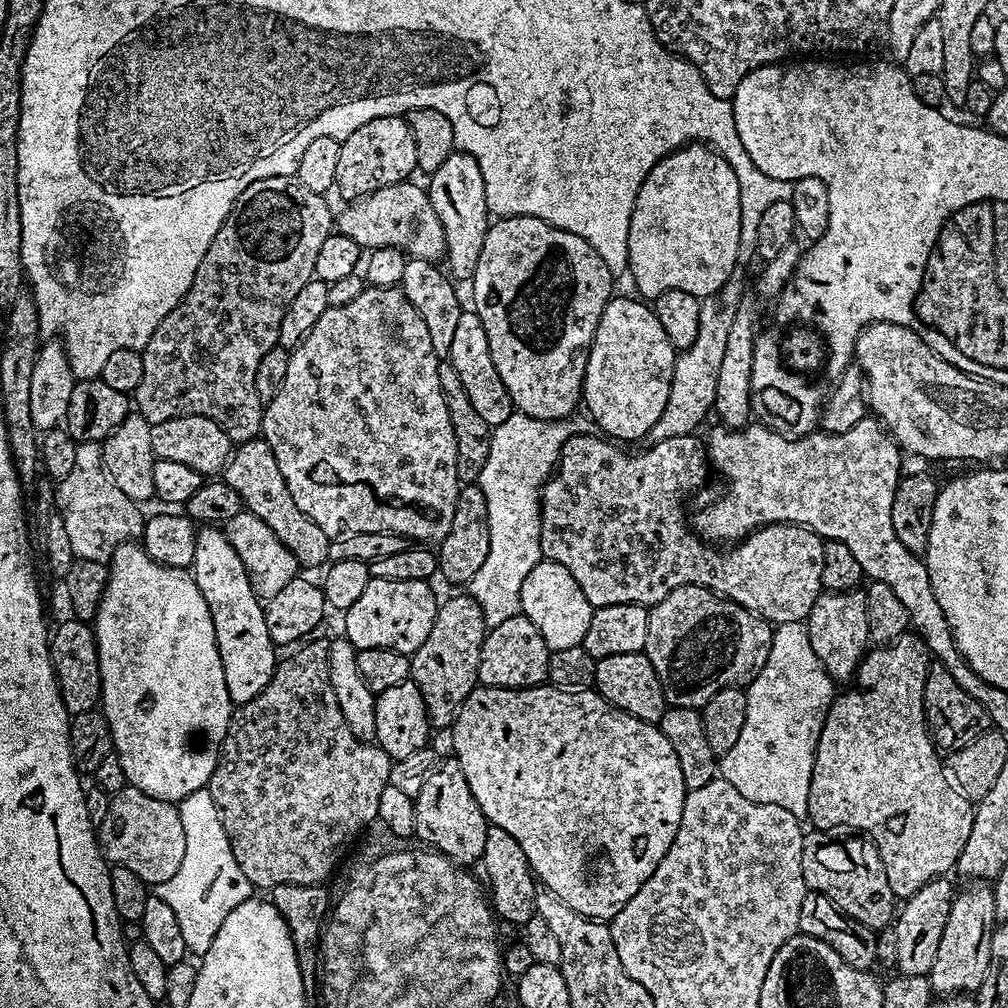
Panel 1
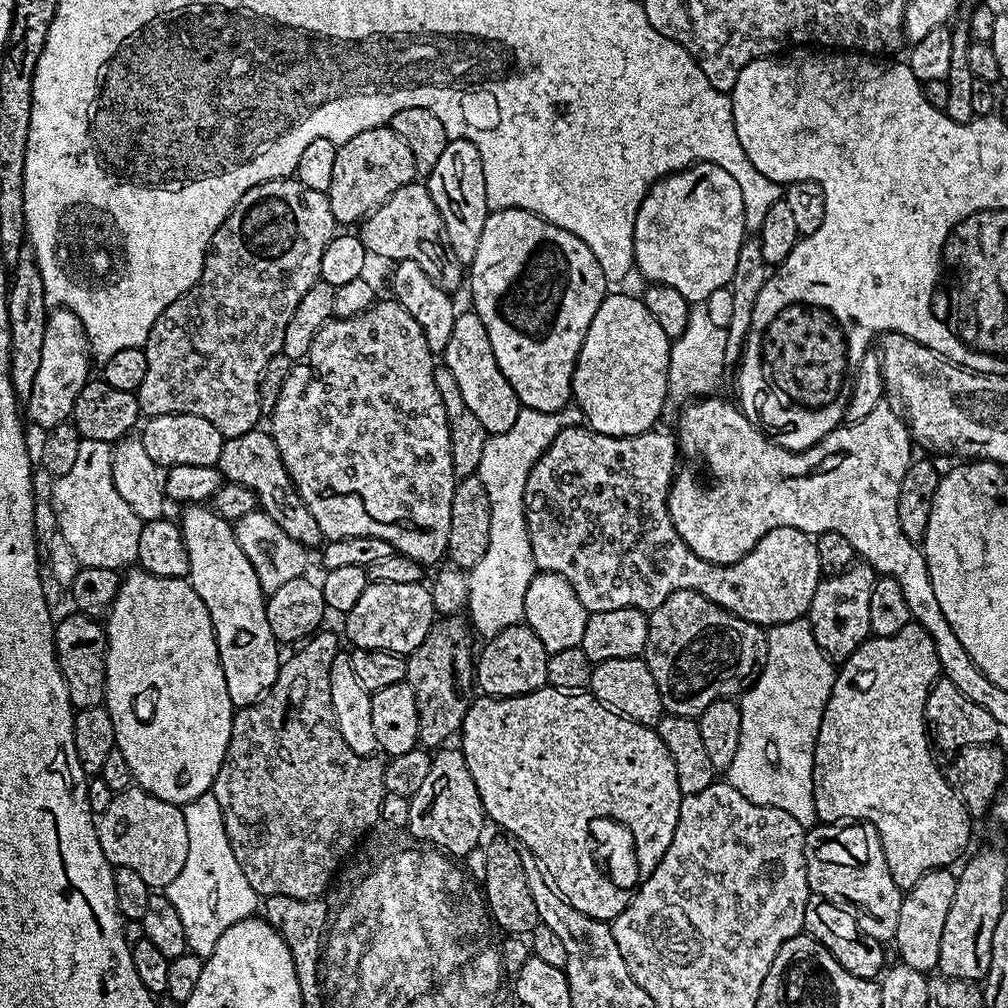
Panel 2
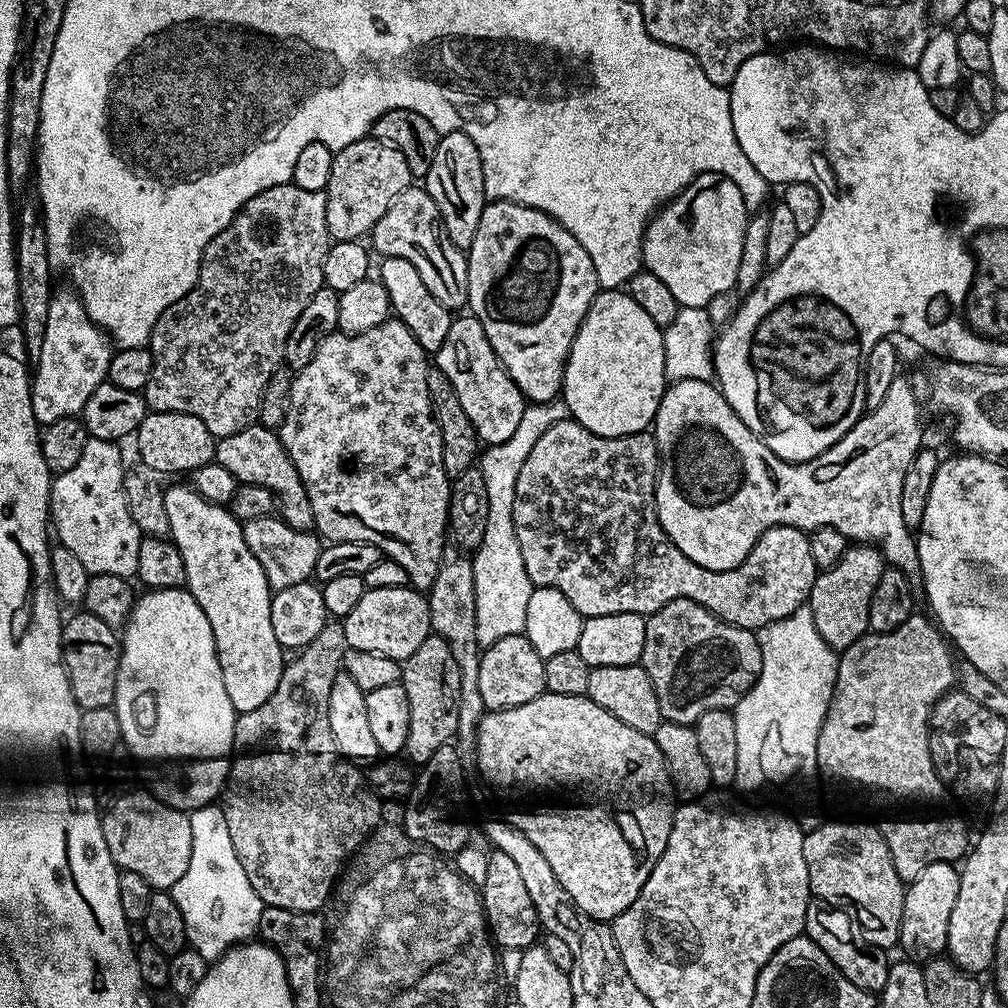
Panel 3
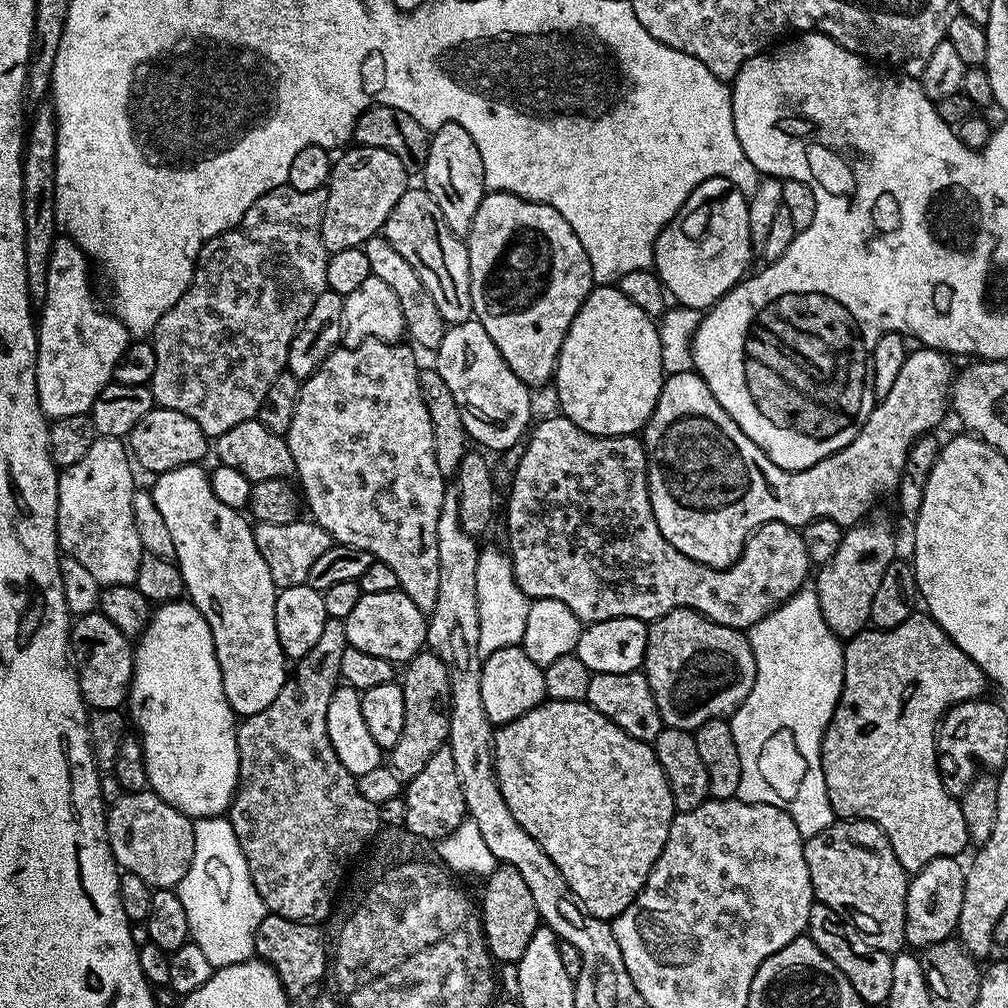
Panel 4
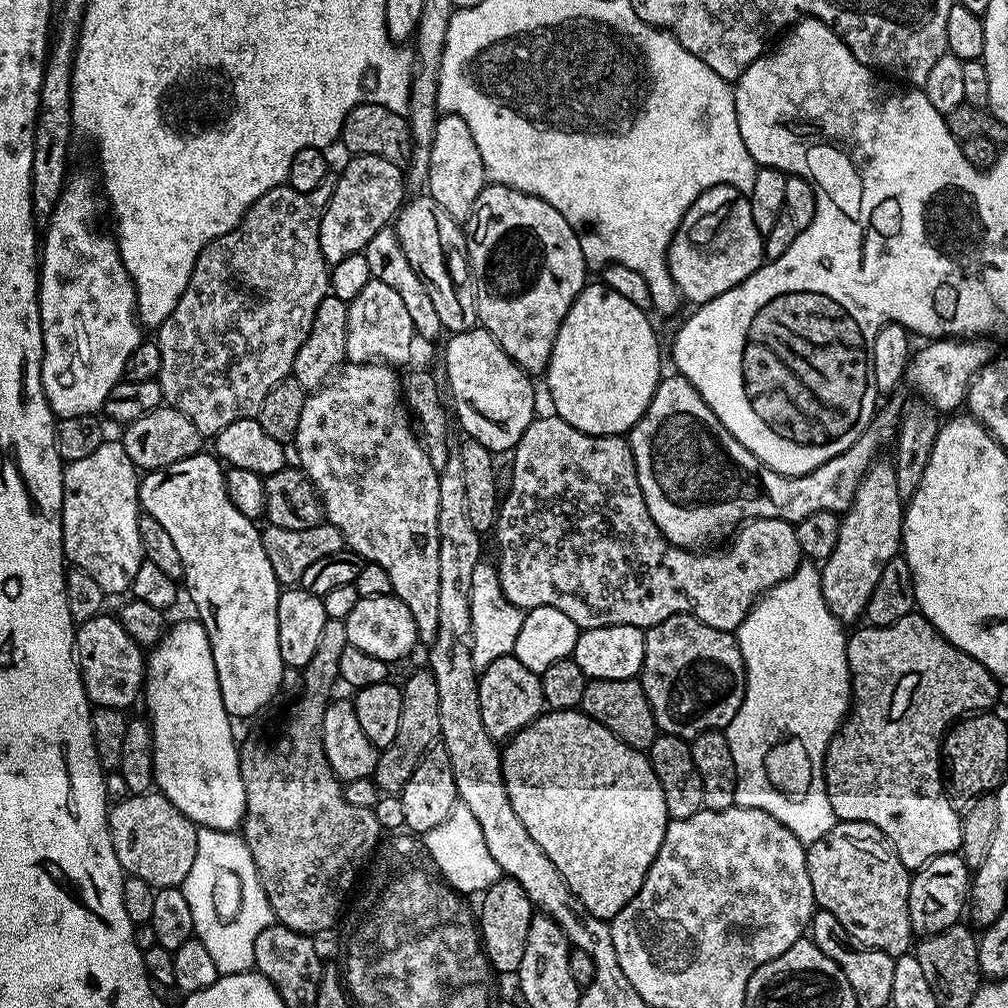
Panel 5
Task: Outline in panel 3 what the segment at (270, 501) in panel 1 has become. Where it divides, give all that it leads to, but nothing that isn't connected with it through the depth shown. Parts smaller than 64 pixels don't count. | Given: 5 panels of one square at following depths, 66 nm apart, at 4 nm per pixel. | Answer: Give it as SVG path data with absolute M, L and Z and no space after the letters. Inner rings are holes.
M259 422L248 428L238 430L229 436L221 436L216 441L215 463L226 466L230 474L241 484L266 486L276 497L278 515L294 530L313 531L316 527L314 510L310 506L310 498L306 494L306 486L294 470L294 462L290 462L290 454L282 446L279 435L271 428L263 428Z

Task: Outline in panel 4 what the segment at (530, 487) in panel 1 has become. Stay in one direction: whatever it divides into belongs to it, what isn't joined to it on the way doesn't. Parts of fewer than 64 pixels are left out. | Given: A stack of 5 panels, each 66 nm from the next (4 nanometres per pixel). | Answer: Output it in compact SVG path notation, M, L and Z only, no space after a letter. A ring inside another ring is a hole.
M481 547L478 558L478 650L486 657L494 650L515 648L526 634L530 597L523 592L514 578L512 557L507 551Z

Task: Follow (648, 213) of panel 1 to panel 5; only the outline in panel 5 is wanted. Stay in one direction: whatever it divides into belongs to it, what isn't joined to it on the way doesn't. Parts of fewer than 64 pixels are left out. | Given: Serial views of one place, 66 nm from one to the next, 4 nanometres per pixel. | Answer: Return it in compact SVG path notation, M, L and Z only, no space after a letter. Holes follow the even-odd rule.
M725 184L707 188L695 200L690 210L686 210L668 247L668 269L672 275L672 281L676 284L681 297L685 301L693 300L693 305L696 306L710 302L718 294L741 284L746 278L750 278L750 274L758 271L765 260L764 238L758 227L754 226L749 197L739 192L734 186Z

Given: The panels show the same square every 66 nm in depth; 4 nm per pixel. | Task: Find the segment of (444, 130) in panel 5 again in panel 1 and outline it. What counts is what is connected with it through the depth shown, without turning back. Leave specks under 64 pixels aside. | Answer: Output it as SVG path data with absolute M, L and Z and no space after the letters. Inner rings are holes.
M453 150L450 158L446 158L438 170L430 173L429 180L432 181L426 184L428 197L434 206L434 214L438 214L438 222L442 222L446 238L446 271L453 281L471 281L474 270L478 270L478 258L482 258L482 242L486 242L490 227L482 170L478 170L478 162L470 154Z

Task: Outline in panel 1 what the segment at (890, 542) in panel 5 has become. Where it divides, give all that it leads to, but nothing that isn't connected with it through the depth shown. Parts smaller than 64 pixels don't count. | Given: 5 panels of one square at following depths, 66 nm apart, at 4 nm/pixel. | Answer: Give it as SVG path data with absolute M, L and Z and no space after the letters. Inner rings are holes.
M821 591L820 597L814 602L806 621L810 634L810 646L814 646L814 654L818 654L818 662L822 662L823 671L833 681L848 682L855 677L861 660L869 647L868 619L866 618L867 591L851 592Z

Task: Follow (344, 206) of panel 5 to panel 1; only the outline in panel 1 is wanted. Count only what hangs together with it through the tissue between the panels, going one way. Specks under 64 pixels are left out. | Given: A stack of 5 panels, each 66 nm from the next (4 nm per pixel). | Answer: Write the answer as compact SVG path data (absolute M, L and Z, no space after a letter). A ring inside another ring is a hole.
M404 116L374 118L340 141L335 187L338 192L340 188L345 201L351 202L369 196L374 190L382 190L382 186L403 184L411 177L408 175L416 171L414 134L407 119Z

